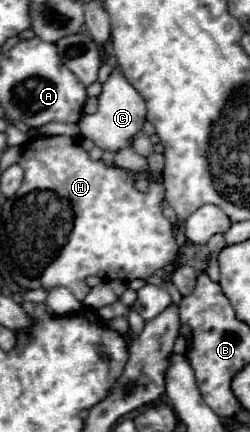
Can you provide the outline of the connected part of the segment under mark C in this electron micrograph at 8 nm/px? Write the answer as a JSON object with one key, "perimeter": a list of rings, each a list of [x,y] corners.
{"perimeter":[[[115,70],[109,80],[103,84],[103,92],[99,96],[99,108],[95,114],[81,118],[79,128],[81,134],[89,140],[93,140],[93,144],[101,150],[111,150],[111,152],[119,152],[123,148],[127,148],[133,138],[143,130],[145,124],[145,100],[139,96],[139,92],[127,82],[127,78],[123,76],[121,70]]]}

